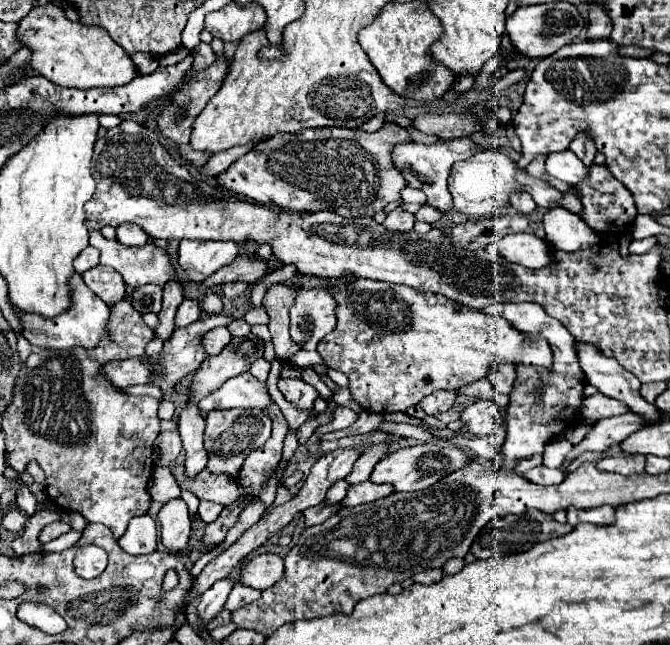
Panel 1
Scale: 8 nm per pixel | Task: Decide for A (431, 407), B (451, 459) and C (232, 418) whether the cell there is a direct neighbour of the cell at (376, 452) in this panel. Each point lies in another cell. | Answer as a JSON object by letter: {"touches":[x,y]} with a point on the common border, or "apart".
{"A":"apart","B":{"touches":[376,463]},"C":"apart"}

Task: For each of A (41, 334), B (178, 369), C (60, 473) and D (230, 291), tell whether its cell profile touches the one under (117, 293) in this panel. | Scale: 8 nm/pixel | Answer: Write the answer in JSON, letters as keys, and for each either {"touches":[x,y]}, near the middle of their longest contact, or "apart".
{"A":{"touches":[93,292]},"B":"apart","C":{"touches":[117,302]},"D":"apart"}

